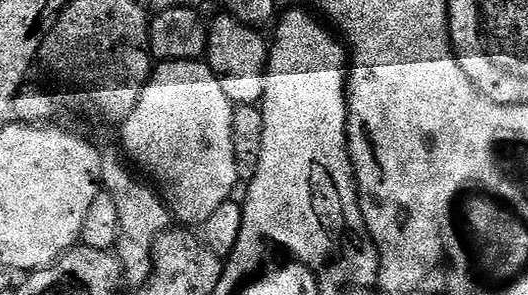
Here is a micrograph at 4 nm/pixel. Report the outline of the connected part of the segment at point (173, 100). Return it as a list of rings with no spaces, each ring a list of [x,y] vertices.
[[[207,62],[160,63],[142,89],[138,105],[134,105],[130,117],[126,117],[119,128],[123,154],[145,171],[143,174],[158,188],[169,211],[179,222],[180,219],[184,222],[181,224],[202,225],[214,214],[218,205],[233,198],[232,190],[238,186],[234,165],[234,137],[230,137],[230,125],[234,125],[233,106]]]

